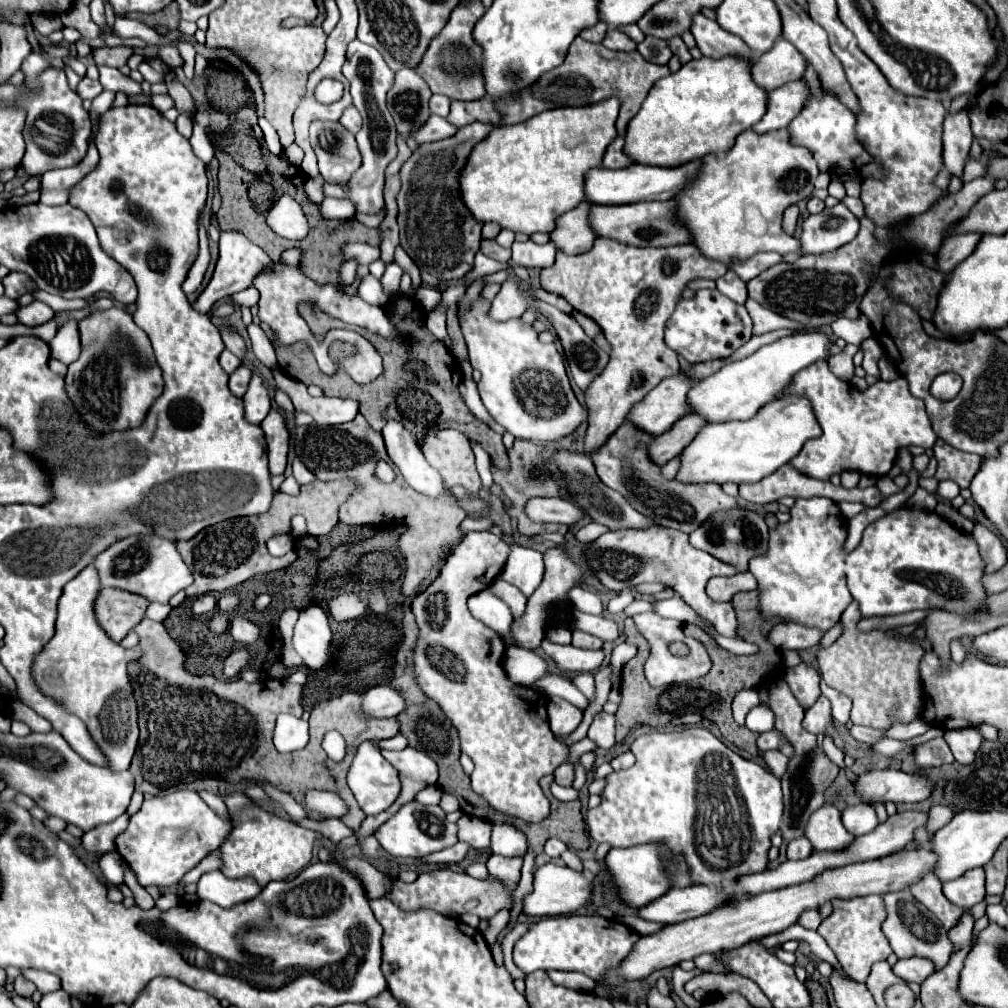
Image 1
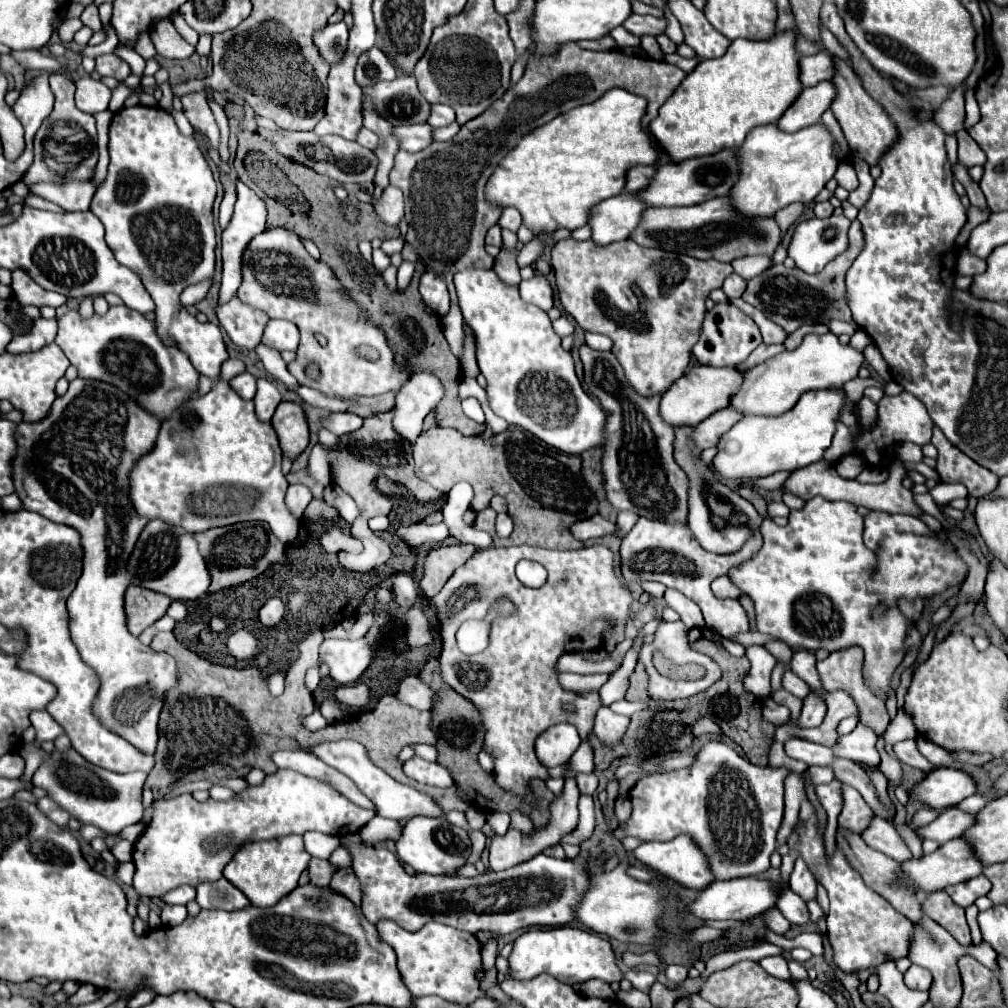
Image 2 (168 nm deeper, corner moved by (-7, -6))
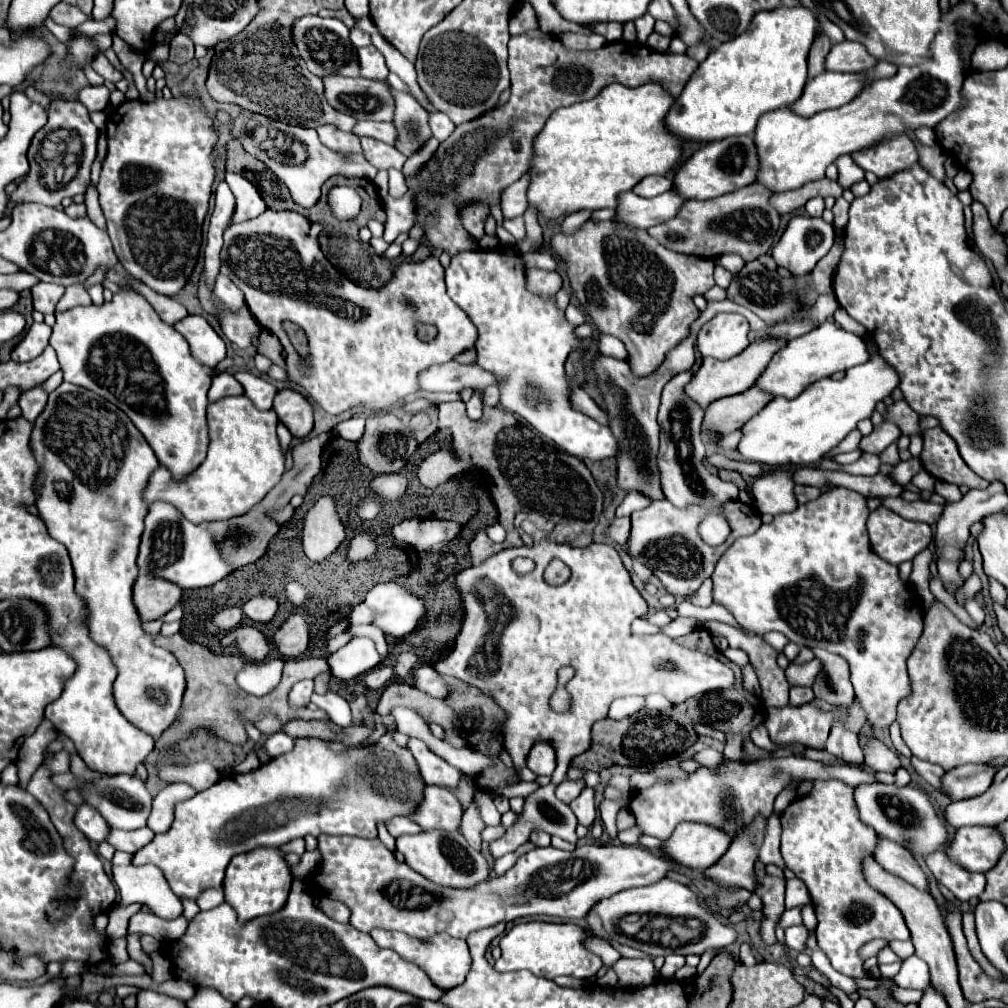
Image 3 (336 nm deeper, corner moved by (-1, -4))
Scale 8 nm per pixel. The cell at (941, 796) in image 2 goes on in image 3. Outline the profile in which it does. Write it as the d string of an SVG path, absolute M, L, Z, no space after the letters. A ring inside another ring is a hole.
M969 763L961 765L959 769L951 769L943 777L943 787L949 791L951 799L969 799L975 795L981 795L989 789L993 783L997 769L993 765L983 765L983 763Z

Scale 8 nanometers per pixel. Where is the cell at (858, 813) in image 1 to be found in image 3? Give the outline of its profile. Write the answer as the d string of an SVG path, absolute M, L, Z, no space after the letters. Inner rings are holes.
M879 839L877 849L875 849L875 861L883 869L887 869L887 873L893 873L895 877L901 877L903 881L907 881L915 889L929 891L927 877L921 871L919 863L899 843L893 843L893 841L887 841L887 839Z

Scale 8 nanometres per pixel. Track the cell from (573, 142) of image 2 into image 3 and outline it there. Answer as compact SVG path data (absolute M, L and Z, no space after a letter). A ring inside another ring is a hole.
M611 83L591 101L557 109L535 139L535 159L531 167L533 173L527 191L529 205L535 205L547 219L569 215L579 209L597 211L605 207L617 207L619 193L631 191L643 177L667 175L673 171L681 157L683 141L665 127L665 115L671 103L673 97L661 83L645 83L635 89L621 83Z

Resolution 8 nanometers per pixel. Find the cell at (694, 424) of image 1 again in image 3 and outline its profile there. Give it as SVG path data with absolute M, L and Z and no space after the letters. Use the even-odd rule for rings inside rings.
M755 385L751 389L739 393L739 395L717 399L705 411L703 429L715 431L721 435L729 435L735 429L741 429L771 399L773 399L771 393L765 393L765 391L757 389Z

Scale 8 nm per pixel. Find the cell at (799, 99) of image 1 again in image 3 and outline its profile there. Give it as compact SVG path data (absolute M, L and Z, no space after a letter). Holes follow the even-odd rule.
M825 71L813 81L807 81L803 97L791 105L791 109L801 117L811 117L825 109L837 109L865 87L865 77L859 73L833 73Z

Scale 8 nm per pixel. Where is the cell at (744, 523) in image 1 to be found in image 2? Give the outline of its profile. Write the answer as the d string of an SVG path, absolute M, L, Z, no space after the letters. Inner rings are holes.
M677 427L675 429L675 461L685 469L685 473L689 475L691 481L691 489L689 489L689 529L693 531L695 539L699 541L699 545L705 551L711 553L719 553L719 555L729 555L739 551L739 547L743 547L743 543L761 529L761 515L755 511L755 507L745 501L743 497L739 497L737 491L733 491L731 487L723 485L717 477L717 473L703 465L697 455L701 453L693 443L691 443L691 435L693 427ZM689 455L695 457L693 463L683 463L683 459L687 459Z

